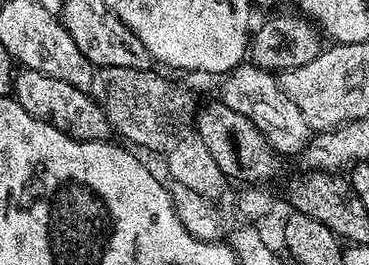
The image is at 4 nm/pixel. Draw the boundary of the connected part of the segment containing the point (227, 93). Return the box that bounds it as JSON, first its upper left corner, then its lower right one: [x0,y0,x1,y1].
[220,62,312,155]

